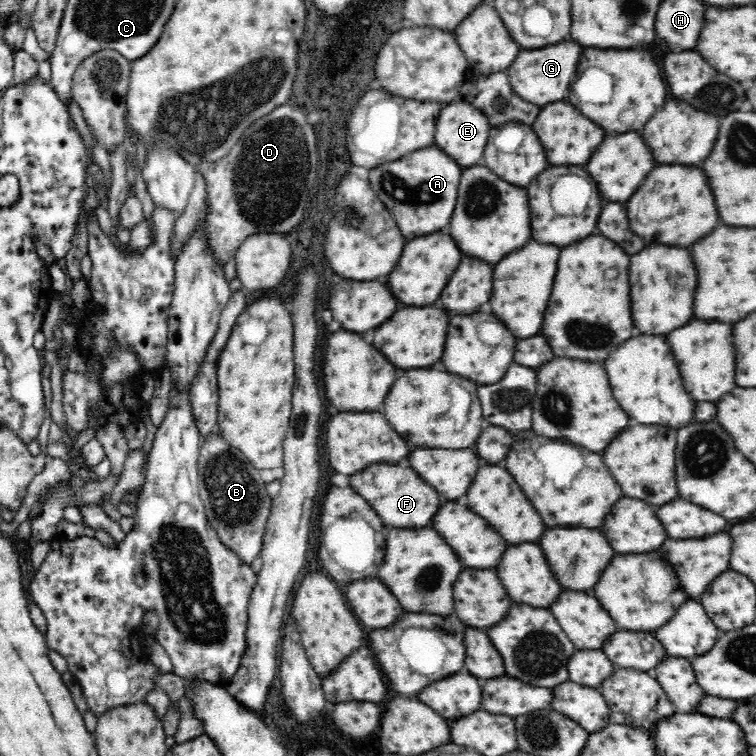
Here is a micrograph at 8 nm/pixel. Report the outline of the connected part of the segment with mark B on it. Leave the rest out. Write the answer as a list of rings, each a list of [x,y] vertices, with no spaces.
[[[219,431],[207,434],[199,450],[199,493],[208,521],[222,542],[252,563],[261,554],[273,498],[266,492],[260,471]]]

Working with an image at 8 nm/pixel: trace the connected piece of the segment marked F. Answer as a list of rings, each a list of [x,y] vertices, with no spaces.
[[[382,462],[382,464],[370,464],[366,470],[374,474],[374,482],[366,484],[362,480],[362,472],[356,472],[350,476],[350,484],[360,496],[364,496],[370,502],[370,506],[380,514],[380,518],[386,524],[392,524],[398,528],[422,528],[422,526],[428,526],[436,516],[436,512],[440,510],[440,504],[442,504],[440,494],[430,484],[426,484],[414,472],[412,466],[402,468],[398,464]]]

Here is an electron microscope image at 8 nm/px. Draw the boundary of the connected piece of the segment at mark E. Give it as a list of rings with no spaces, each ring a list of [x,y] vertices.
[[[450,102],[446,108],[443,107],[438,117],[434,140],[436,145],[452,154],[458,164],[466,168],[484,161],[484,150],[492,128],[495,127],[490,124],[484,111],[471,102]]]

